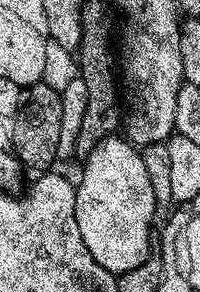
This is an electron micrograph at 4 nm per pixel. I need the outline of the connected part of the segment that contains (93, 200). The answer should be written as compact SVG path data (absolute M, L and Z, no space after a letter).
M110 136L99 143L84 162L85 171L81 174L81 182L76 183L75 196L75 220L79 220L83 244L87 244L87 252L91 252L107 272L115 275L131 272L131 268L143 264L143 260L151 256L149 233L153 230L153 213L159 210L155 192L151 192L151 176L147 176L147 167L141 159L141 150L124 136Z

